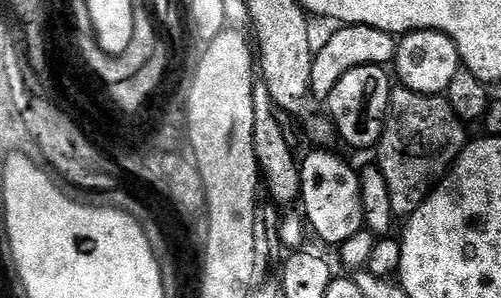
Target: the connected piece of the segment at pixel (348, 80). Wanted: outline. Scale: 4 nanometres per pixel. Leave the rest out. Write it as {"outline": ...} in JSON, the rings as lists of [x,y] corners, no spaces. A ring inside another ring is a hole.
{"outline":[[[361,65],[348,71],[348,75],[344,75],[340,83],[336,83],[328,98],[330,104],[328,117],[336,133],[338,129],[339,135],[352,148],[373,150],[377,146],[382,137],[386,113],[390,110],[391,88],[391,74],[381,65]]]}

